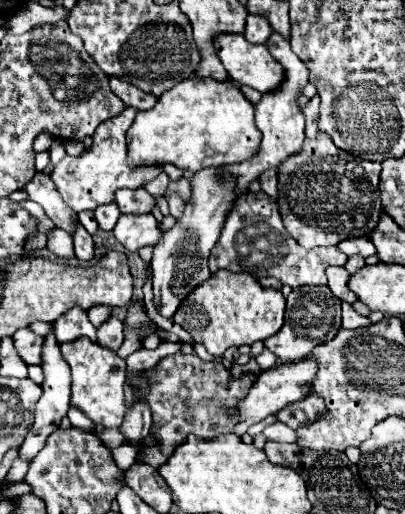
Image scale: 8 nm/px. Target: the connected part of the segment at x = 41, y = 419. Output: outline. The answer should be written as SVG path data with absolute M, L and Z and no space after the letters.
M46 335L44 339L44 393L40 397L40 401L36 403L36 413L34 413L34 425L30 429L30 433L26 435L24 445L20 447L20 459L32 459L36 457L36 453L44 447L44 441L58 429L62 417L66 417L68 413L68 403L70 403L70 373L68 373L68 363L64 361L64 357L60 357L60 347L56 343L56 339L50 335Z

